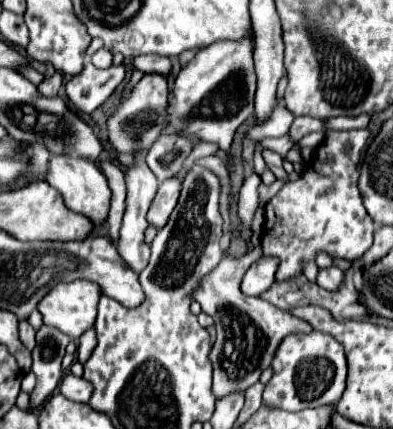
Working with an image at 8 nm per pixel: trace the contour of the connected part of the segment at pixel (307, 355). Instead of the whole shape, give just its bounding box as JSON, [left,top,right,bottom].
[263,332,347,412]

